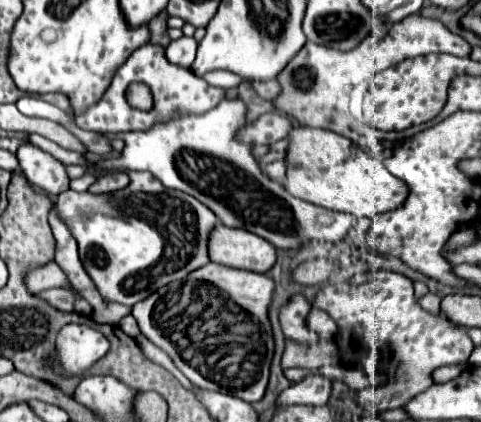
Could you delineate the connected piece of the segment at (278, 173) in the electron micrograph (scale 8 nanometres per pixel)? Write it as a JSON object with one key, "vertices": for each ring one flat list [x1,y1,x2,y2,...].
{"vertices":[[274,161,274,163,268,163,264,169,266,169,266,175,268,175,270,179,282,181,282,179,286,177,288,165,286,165,286,161]]}

